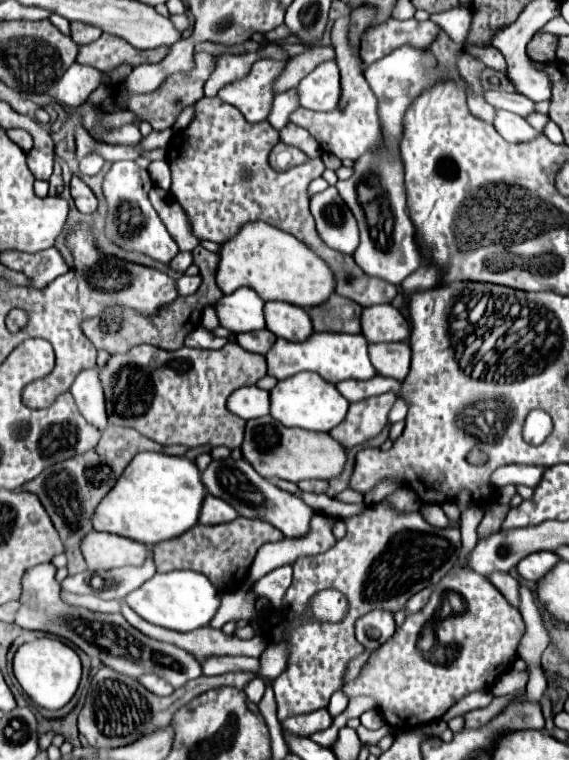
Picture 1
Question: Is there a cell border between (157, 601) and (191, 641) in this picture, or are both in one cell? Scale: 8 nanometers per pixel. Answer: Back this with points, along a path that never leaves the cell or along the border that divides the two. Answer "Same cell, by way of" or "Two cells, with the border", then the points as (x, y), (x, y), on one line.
Two cells, with the border (124, 601), (141, 618), (151, 622), (151, 624), (156, 624), (169, 630), (191, 632), (191, 630), (210, 626)

